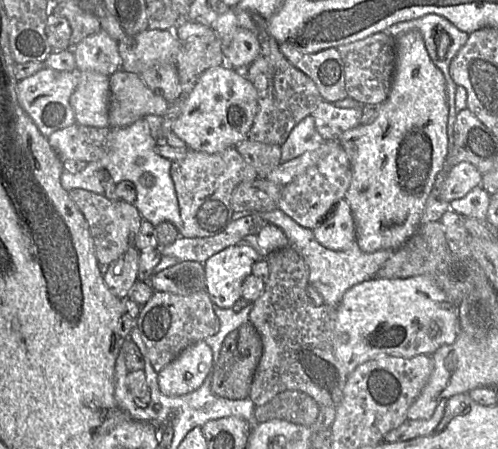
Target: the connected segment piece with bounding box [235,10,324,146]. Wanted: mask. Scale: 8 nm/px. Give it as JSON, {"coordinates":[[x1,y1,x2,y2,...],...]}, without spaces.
{"coordinates":[[235,11,237,29,251,31,260,45,259,55,246,69,247,78,258,95,258,110,248,139,264,144,282,145,291,130,305,117,311,115,324,101,315,83,305,73,294,67,280,52,279,44,269,34,267,20,254,11]]}

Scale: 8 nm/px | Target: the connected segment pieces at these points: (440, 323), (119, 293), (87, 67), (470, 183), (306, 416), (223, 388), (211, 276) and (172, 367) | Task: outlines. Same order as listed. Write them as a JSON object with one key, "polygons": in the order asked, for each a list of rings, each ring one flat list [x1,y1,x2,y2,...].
{"polygons":[[[428,275,405,279,373,277,348,289,336,307,333,334,334,354,347,375,360,364,382,356,411,358,432,355,443,345,455,342,459,334,457,307]],[[132,245,120,258,112,262,103,274,105,284,112,294,122,300,128,297,138,281,140,250]],[[100,30,72,48,76,71,89,71,111,76,121,67,118,42]],[[460,162,446,168,446,178,442,187,442,199,450,203,463,198,473,188,481,185,482,174,469,162]],[[287,390,277,394,268,403,255,408,257,424,270,420,285,420,303,426,312,426,320,413,320,406,308,394]],[[247,322,232,331,225,338,216,370,213,375,211,390,214,394,231,400,249,397,253,377,263,353,263,344,256,328]],[[242,244,227,247,208,258,204,264,206,291,220,308,233,308,242,297,242,285,252,274,253,251]],[[198,341,158,372,158,385,162,394,170,397,185,395,198,389,212,366,212,349,204,341]]]}

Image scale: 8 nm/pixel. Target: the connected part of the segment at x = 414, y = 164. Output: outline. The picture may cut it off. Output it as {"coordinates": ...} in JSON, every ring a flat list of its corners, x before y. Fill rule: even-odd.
{"coordinates":[[411,30,399,37,396,37,395,49,396,60,392,83,387,99,378,106,378,112,374,120,366,125,358,125,345,131,339,138,339,143,344,148,351,165,352,178,350,186,345,194,345,200,351,208,355,222,356,239,358,247,365,253,373,253,387,249,395,251,400,248,417,229,421,226,421,217,425,209,426,201,434,186,439,172,446,168,446,158,448,154,447,120,448,105,446,94,446,80,442,71,435,66,425,48,422,34,418,30]]}

